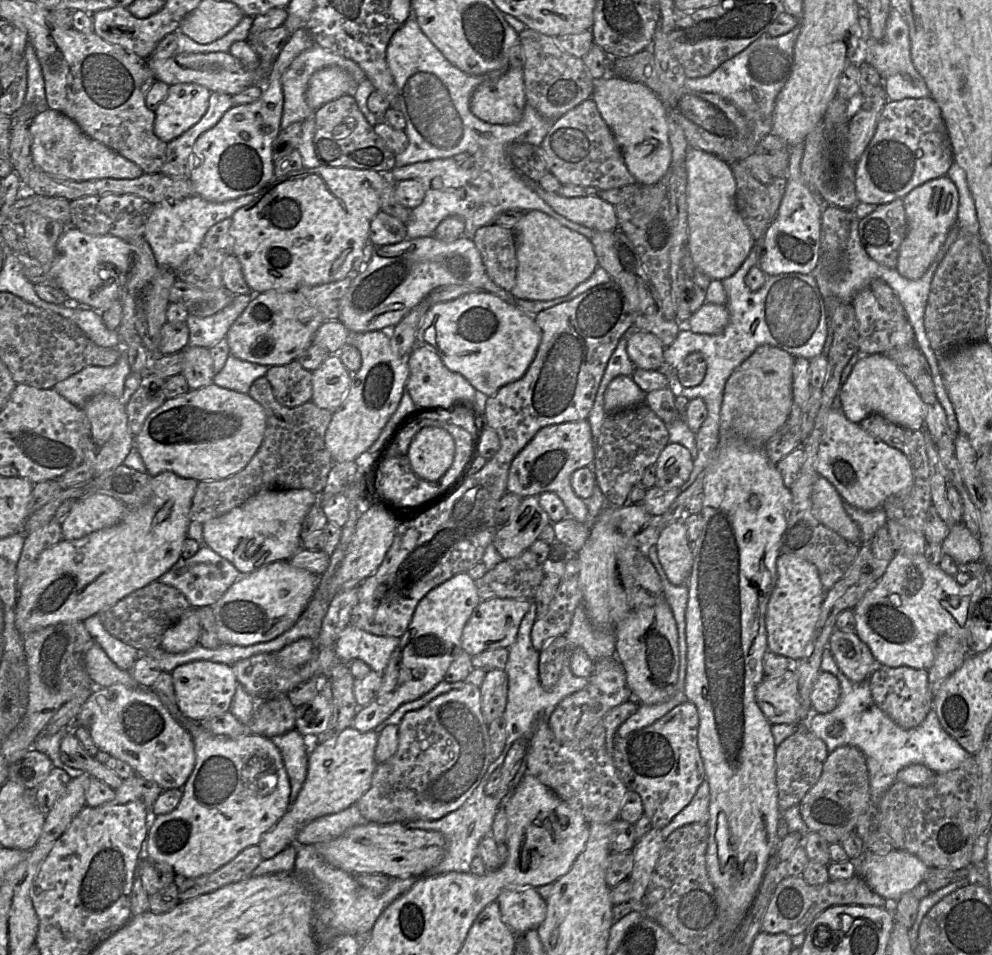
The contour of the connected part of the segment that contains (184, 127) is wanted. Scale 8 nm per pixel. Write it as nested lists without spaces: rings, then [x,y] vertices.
[[[195,83],[170,85],[167,96],[154,111],[154,134],[166,143],[182,135],[204,116],[210,94],[208,88]]]

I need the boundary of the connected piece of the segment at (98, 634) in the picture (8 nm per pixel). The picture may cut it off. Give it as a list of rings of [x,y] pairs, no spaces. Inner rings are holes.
[[[91,616],[83,621],[85,628],[107,656],[122,670],[131,671],[141,653],[136,648],[111,635],[99,617]]]

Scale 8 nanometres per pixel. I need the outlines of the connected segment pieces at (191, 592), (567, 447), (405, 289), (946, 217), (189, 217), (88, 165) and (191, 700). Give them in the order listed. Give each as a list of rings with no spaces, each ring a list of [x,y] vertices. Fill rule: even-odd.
[[[201,545],[191,558],[180,558],[173,567],[157,581],[172,586],[183,593],[194,608],[212,607],[242,574],[227,559],[206,545]]]
[[[587,419],[545,426],[513,459],[508,473],[507,492],[521,498],[553,492],[563,501],[569,517],[584,523],[588,519],[587,504],[574,492],[571,477],[579,468],[592,467],[594,459],[595,445]]]
[[[431,235],[405,239],[392,245],[375,246],[367,269],[354,277],[343,298],[339,321],[356,333],[376,330],[390,332],[434,289],[444,285],[471,285],[507,303],[514,303],[515,299],[511,292],[502,289],[489,278],[472,239],[461,236],[455,241],[444,242]]]
[[[946,175],[931,179],[903,198],[907,233],[899,248],[896,269],[909,280],[919,279],[928,270],[958,218],[959,196],[956,185]]]
[[[248,194],[225,202],[210,202],[198,195],[180,201],[162,201],[152,205],[144,231],[159,266],[177,270],[202,244],[207,231],[218,222],[231,218],[241,207],[253,202],[256,194]]]
[[[53,109],[39,113],[30,123],[31,155],[34,164],[44,172],[66,177],[77,181],[97,180],[104,178],[134,179],[143,174],[142,169],[122,155],[86,135],[76,122],[68,116]]]
[[[206,660],[192,661],[176,667],[171,676],[177,705],[186,719],[199,722],[230,711],[238,686],[232,665]]]

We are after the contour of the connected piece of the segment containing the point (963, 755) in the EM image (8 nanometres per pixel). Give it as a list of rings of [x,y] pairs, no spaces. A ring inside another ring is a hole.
[[[827,646],[822,653],[820,670],[831,673],[839,681],[840,700],[837,707],[825,714],[812,713],[807,722],[800,722],[799,725],[772,725],[774,743],[776,747],[779,746],[797,727],[803,727],[821,739],[829,753],[841,746],[858,748],[866,758],[873,804],[879,805],[883,795],[896,782],[897,774],[903,768],[922,764],[935,773],[946,773],[957,769],[971,755],[943,729],[934,708],[920,725],[911,729],[898,726],[874,703],[869,681],[851,682],[839,669]]]

